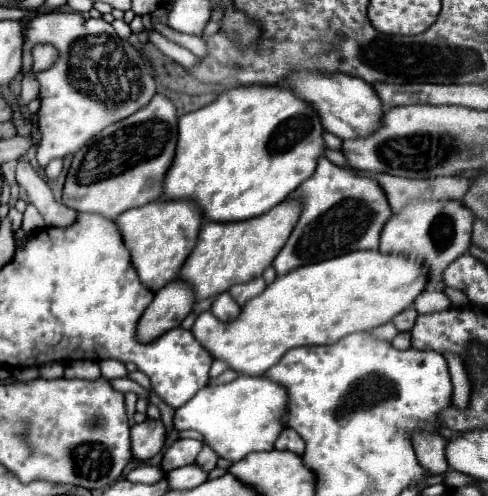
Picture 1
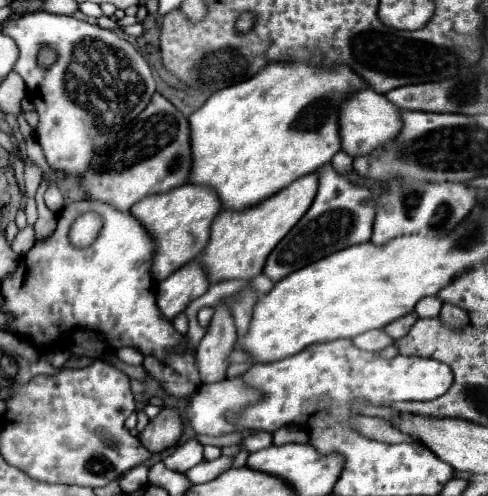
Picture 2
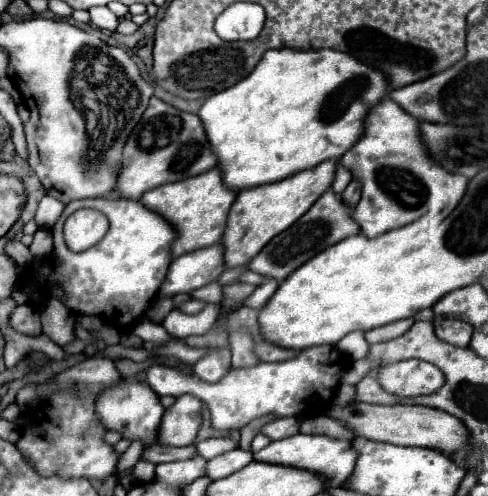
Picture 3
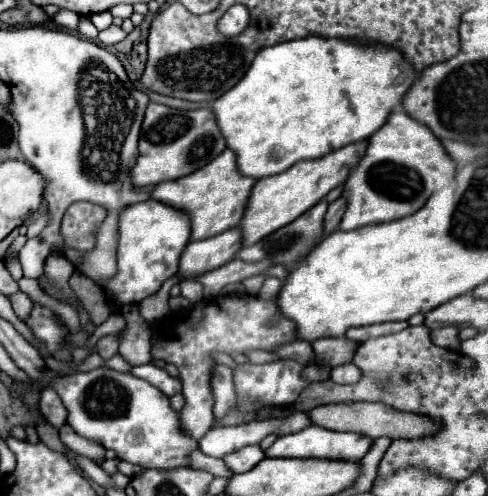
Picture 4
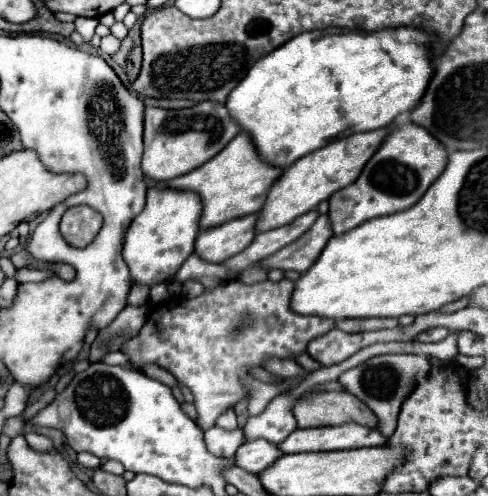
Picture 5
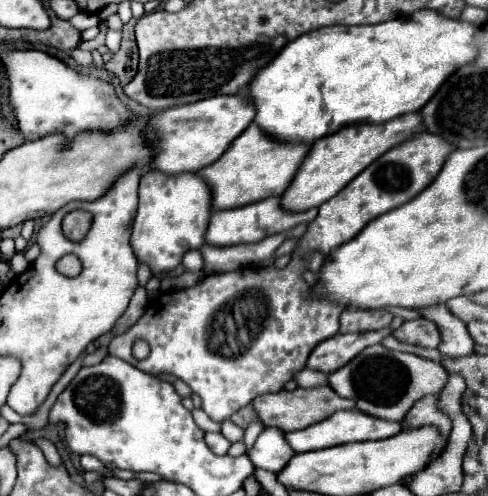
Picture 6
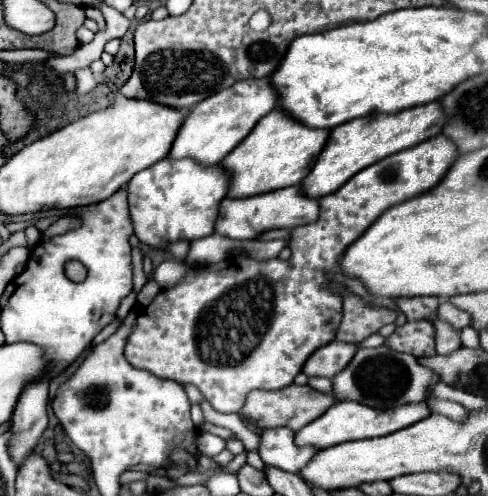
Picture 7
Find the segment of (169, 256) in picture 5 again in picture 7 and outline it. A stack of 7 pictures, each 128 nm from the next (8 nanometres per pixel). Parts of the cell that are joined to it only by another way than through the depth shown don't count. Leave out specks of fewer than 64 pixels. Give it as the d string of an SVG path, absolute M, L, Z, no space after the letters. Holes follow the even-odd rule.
M164 158L148 170L140 170L128 182L128 210L134 234L142 244L160 248L172 240L196 240L214 232L216 212L230 188L230 172L216 166L202 166L190 158Z

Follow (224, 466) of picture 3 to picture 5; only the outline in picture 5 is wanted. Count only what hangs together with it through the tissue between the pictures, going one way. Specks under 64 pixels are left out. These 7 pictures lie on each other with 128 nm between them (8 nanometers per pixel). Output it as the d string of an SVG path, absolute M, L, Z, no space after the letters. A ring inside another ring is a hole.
M258 438L254 442L242 444L236 452L236 464L252 474L264 472L268 466L272 466L282 456L280 448L274 442L268 442L264 438Z

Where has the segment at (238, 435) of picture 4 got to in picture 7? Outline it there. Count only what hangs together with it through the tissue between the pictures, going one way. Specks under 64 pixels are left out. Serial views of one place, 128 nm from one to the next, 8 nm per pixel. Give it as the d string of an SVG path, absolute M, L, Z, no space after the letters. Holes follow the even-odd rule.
M200 432L198 438L196 438L196 448L198 448L200 454L208 452L204 456L216 456L226 448L226 442L220 436L214 436L210 432Z

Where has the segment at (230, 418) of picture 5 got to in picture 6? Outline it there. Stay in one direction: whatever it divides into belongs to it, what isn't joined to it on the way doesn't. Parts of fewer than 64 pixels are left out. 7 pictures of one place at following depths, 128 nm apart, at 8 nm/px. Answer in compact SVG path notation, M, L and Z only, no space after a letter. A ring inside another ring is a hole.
M230 420L222 422L222 434L224 434L230 442L240 442L240 440L244 438L244 430L238 428L238 426L236 426L234 422L230 422Z

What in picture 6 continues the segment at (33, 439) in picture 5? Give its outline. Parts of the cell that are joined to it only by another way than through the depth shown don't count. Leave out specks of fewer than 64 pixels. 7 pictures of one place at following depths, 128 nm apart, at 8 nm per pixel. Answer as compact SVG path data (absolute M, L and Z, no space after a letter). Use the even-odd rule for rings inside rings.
M37 439L34 443L42 450L47 461L53 466L59 466L62 461L56 446L47 439Z

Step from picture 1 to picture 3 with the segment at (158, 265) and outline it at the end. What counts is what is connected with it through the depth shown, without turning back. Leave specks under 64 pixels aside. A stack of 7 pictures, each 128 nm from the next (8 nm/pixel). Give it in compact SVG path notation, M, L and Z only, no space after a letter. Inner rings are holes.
M214 166L212 170L208 170L196 178L178 180L172 184L164 184L160 188L152 188L140 198L140 202L144 202L150 210L162 214L176 228L178 238L172 244L174 258L182 256L190 250L212 246L222 238L226 220L228 220L228 210L236 200L236 192L224 184L220 174L222 174L220 166Z

